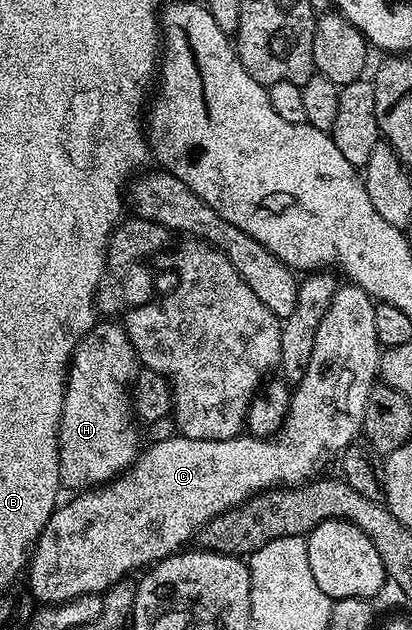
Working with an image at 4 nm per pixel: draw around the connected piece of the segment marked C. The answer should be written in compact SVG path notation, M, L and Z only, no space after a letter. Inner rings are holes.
M348 282L345 285L345 288L344 285L337 287L326 314L322 314L322 322L318 322L318 334L314 337L314 354L310 354L310 366L306 370L302 382L295 385L288 401L288 414L284 418L284 426L274 436L274 440L277 440L276 456L268 456L267 450L260 445L263 444L261 437L254 435L247 436L241 434L234 438L226 438L225 440L199 440L198 438L186 438L177 434L165 440L152 442L149 448L147 445L141 451L140 455L136 458L136 463L124 475L116 477L115 480L109 480L107 484L89 488L73 495L76 497L69 504L61 503L56 511L52 513L52 517L46 522L42 534L36 539L36 543L30 553L30 563L26 568L26 577L28 576L26 588L31 593L34 601L44 606L51 606L54 604L64 604L67 600L77 600L79 596L85 596L86 594L103 594L107 592L118 581L125 579L129 575L128 571L131 568L144 570L153 564L160 563L168 556L175 556L177 552L187 545L184 543L191 536L193 539L199 533L200 528L206 526L206 522L218 518L218 514L222 514L226 510L238 507L244 501L249 500L251 496L255 496L256 493L267 492L269 488L299 486L308 483L309 480L317 479L323 473L320 471L327 466L328 459L332 455L335 457L337 454L343 453L344 449L361 435L364 426L364 415L366 414L366 398L370 398L372 385L377 383L378 380L382 349L378 342L378 333L374 330L374 310L376 309L376 304L372 297L361 290L357 284Z

